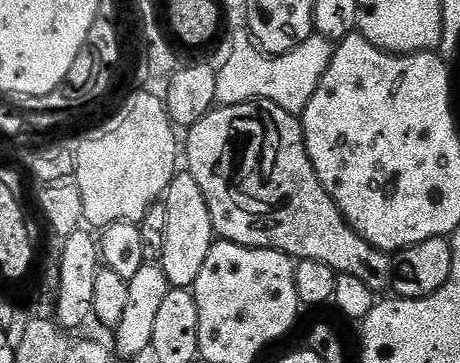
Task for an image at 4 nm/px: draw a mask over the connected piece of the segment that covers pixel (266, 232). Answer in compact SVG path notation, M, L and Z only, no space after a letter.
M270 101L248 102L242 104L221 105L211 109L211 112L191 127L184 138L184 162L192 178L196 178L200 190L204 190L204 198L208 202L208 214L212 214L212 226L215 237L227 240L233 244L239 244L245 248L271 248L277 252L283 252L285 256L293 256L295 261L315 260L324 262L324 266L332 266L332 270L339 274L352 274L352 278L360 278L368 290L376 294L382 294L385 288L389 289L394 283L394 261L387 253L379 252L371 246L344 218L344 214L338 208L337 202L324 190L316 170L308 158L307 146L303 138L301 119L293 112L288 112L282 107L276 106Z

